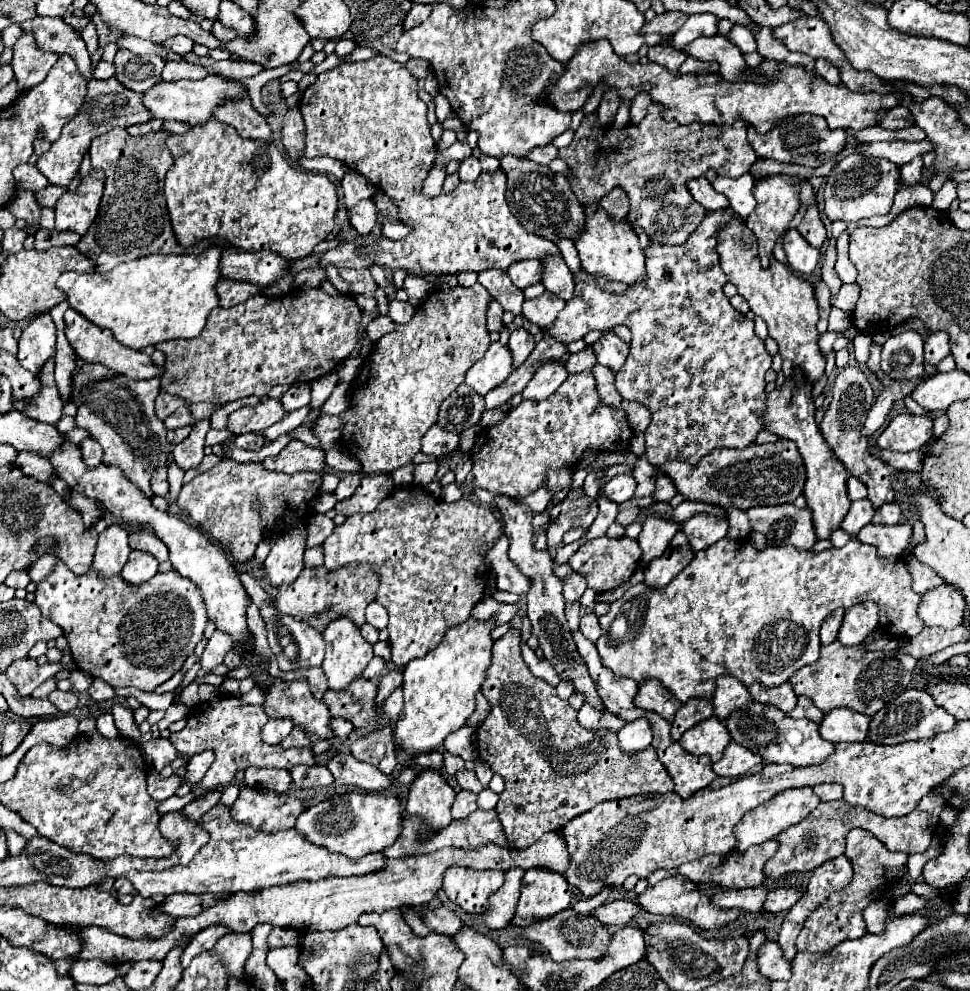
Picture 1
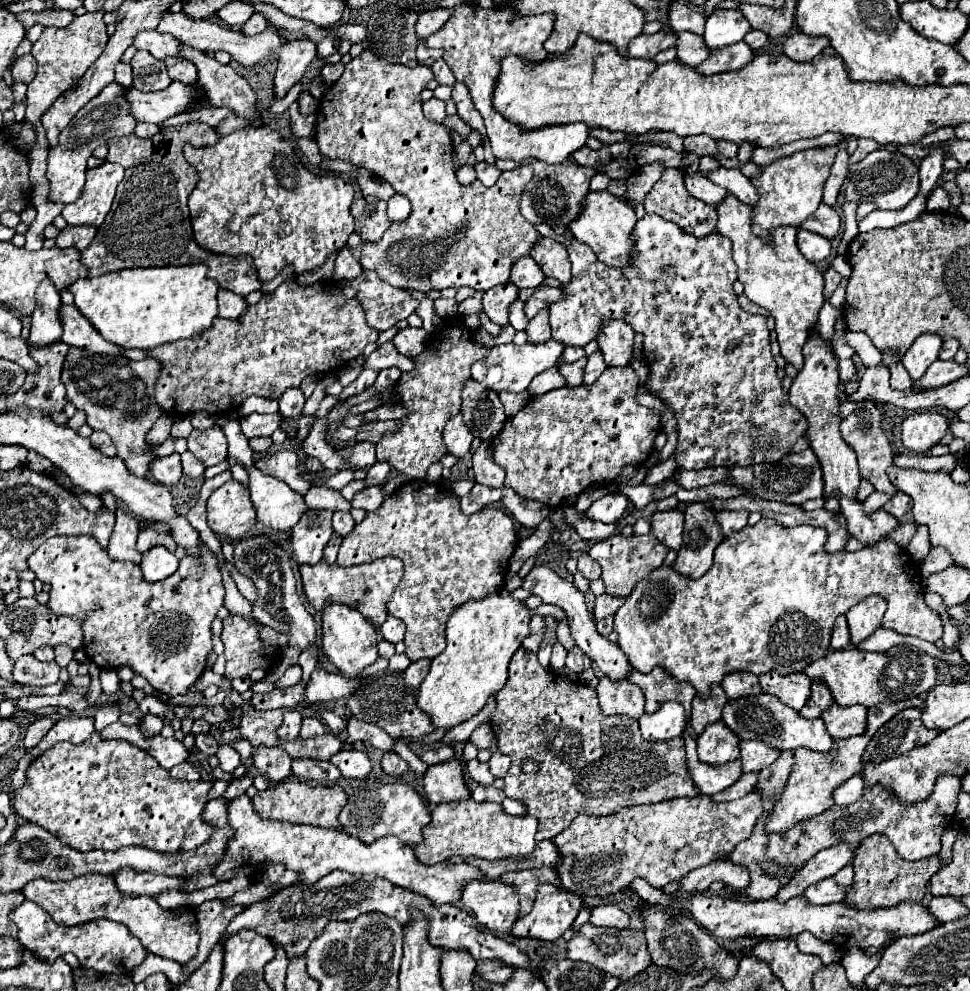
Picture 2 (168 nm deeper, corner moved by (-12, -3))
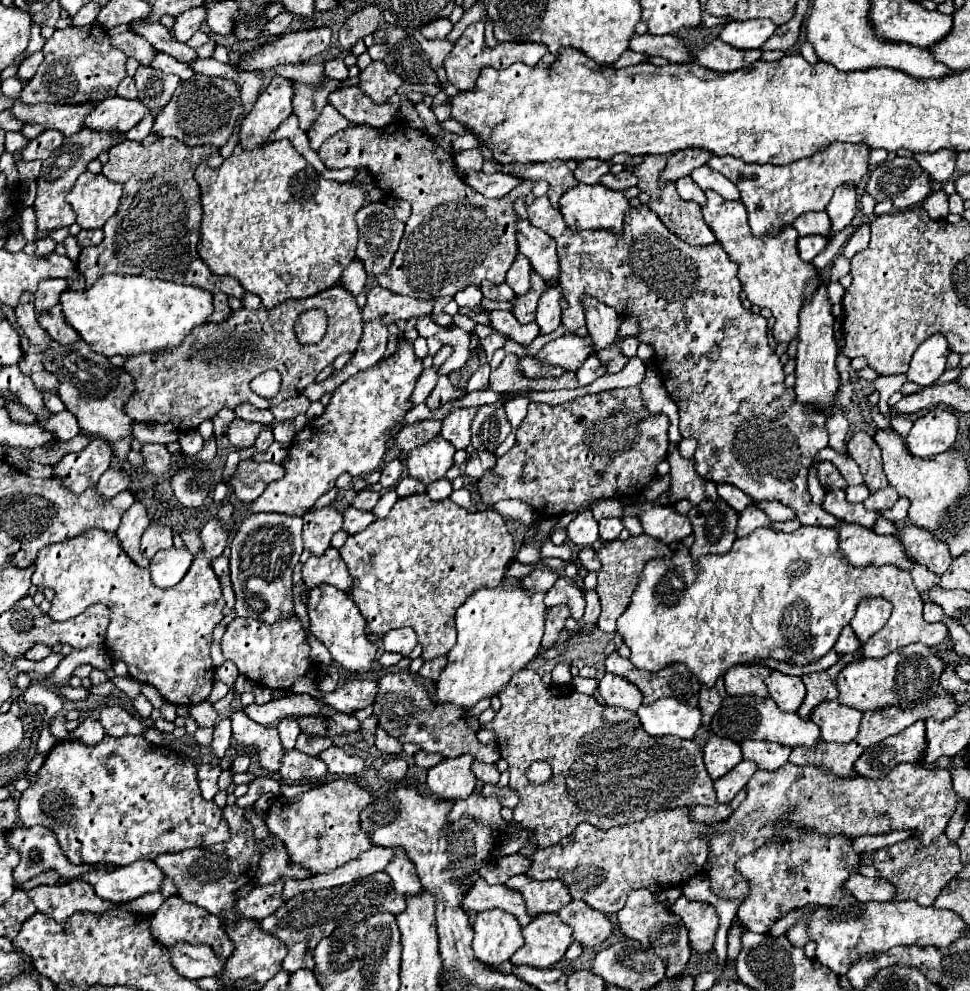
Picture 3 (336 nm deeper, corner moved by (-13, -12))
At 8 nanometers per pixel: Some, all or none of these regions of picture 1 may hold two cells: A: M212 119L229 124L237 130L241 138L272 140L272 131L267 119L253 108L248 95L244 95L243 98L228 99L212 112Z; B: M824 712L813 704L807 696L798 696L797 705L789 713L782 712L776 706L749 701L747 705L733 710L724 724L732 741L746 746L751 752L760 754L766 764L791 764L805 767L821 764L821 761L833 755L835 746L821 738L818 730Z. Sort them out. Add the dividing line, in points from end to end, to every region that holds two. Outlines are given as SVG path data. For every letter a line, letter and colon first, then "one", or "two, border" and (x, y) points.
A: one
B: two, border (787, 714), (794, 718), (804, 717), (812, 719), (818, 724)

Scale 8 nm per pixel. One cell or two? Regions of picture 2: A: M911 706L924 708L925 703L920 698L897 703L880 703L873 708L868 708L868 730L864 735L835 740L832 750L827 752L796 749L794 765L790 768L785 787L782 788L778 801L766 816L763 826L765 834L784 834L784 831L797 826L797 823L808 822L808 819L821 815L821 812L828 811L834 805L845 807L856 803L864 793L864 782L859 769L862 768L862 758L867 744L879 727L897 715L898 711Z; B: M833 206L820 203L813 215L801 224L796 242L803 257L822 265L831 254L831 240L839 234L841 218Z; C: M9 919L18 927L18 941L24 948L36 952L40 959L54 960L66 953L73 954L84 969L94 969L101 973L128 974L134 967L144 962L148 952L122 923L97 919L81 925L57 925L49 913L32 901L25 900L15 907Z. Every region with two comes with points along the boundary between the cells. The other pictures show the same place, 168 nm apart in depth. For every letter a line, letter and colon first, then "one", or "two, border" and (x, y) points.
A: two, border (858, 773), (841, 782), (832, 791), (832, 801), (834, 804)
B: two, border (799, 229), (802, 228), (815, 232), (830, 240)
C: one

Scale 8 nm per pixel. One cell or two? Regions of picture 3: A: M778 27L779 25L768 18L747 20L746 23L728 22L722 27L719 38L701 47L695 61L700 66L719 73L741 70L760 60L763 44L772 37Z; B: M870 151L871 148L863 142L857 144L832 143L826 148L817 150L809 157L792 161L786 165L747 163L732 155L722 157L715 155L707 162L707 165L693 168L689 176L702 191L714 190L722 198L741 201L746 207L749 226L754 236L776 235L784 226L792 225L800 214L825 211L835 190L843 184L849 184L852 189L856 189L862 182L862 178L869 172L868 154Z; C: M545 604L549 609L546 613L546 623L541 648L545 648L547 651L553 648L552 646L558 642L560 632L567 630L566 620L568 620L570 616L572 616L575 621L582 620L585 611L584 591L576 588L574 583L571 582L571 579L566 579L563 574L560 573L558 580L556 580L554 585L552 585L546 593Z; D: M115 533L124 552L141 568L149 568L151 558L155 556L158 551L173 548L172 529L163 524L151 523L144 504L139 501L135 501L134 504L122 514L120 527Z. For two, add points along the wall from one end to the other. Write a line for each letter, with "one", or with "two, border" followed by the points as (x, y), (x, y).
A: two, border (718, 38), (733, 47), (760, 49)
B: two, border (706, 165), (721, 173), (735, 185), (740, 200)
C: two, border (549, 609), (563, 602), (569, 608), (571, 615)
D: two, border (150, 522), (141, 535), (139, 543), (140, 550), (150, 559)

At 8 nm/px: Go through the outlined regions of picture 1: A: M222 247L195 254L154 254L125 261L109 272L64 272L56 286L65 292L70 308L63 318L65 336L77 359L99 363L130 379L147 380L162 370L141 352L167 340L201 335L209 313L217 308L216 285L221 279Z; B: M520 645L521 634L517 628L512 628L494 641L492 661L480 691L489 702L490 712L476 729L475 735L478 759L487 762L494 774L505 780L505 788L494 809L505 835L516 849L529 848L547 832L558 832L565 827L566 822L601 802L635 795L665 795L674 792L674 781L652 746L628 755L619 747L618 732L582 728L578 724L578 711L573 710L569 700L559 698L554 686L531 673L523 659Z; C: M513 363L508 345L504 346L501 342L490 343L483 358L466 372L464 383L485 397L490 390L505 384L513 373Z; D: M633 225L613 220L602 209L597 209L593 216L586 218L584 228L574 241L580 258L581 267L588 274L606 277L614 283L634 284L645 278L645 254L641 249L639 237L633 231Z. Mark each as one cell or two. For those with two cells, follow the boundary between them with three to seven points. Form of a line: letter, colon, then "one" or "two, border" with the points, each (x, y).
A: two, border (70, 308), (72, 307), (96, 325), (105, 327), (120, 343), (139, 351)
B: one
C: one
D: one

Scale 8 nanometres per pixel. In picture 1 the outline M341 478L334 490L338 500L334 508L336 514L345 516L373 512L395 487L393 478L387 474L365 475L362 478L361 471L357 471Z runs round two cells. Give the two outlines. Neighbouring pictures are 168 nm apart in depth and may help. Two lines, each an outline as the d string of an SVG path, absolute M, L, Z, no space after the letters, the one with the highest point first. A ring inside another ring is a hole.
M361 471L342 475L341 478L341 482L339 482L336 490L334 490L334 494L338 501L348 500L352 496L352 494L355 492L355 489L361 483Z
M375 474L365 475L355 492L348 500L338 501L336 514L353 516L353 514L370 513L378 508L380 502L385 500L395 487L391 475Z

